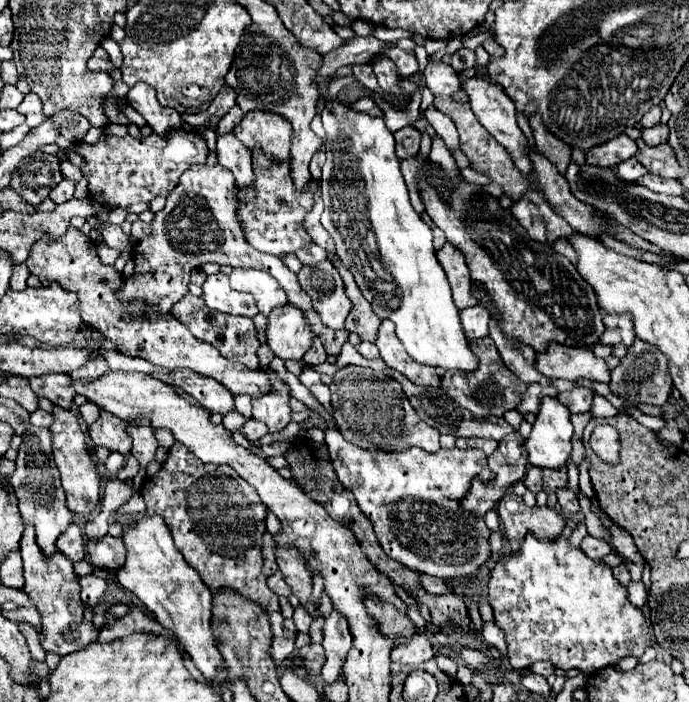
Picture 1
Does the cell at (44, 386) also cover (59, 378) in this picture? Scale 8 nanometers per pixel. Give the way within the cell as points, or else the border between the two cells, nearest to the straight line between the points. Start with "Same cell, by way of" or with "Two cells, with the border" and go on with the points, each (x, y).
Same cell, by way of (51, 382)

